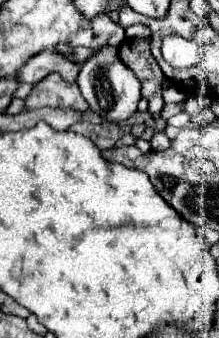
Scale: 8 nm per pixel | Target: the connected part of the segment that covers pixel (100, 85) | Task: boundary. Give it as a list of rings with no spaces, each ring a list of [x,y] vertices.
[[[112,45],[98,47],[96,53],[82,63],[82,69],[78,75],[78,87],[84,99],[90,103],[90,109],[98,113],[104,121],[128,119],[136,111],[136,105],[142,97],[140,81],[136,79],[136,75],[132,75],[132,71],[128,71],[128,67],[124,67],[124,63],[120,63],[118,47],[112,47]]]

